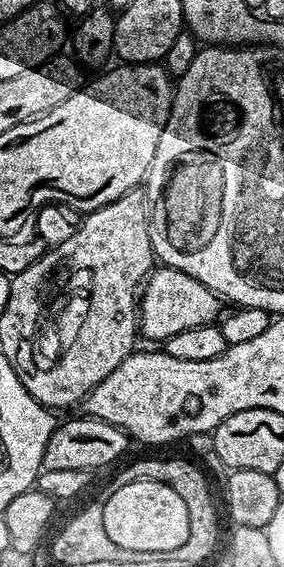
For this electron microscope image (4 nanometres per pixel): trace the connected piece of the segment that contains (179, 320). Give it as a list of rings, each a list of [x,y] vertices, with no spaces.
[[[161,265],[153,269],[142,290],[138,307],[138,330],[141,335],[153,338],[157,344],[178,336],[178,332],[186,332],[190,328],[213,325],[221,317],[222,299],[206,284],[194,280],[186,272],[176,270],[172,266]]]

